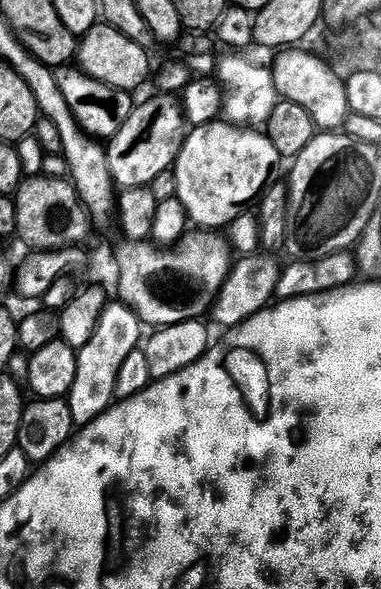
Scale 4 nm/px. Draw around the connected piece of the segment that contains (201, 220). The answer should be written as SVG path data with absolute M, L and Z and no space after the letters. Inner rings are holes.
M227 122L201 124L193 127L191 131L185 135L184 144L180 148L180 153L176 155L176 162L174 165L174 175L176 178L175 199L178 201L180 208L187 213L187 219L191 221L193 225L199 226L204 230L224 230L227 229L229 225L232 225L240 215L246 212L246 210L251 209L253 205L263 197L264 193L267 192L273 184L277 183L279 176L276 175L280 172L280 164L282 164L282 157L278 150L275 149L274 142L272 142L270 137L268 137L268 135L263 131L257 130L252 126L241 126L239 124L230 124Z

